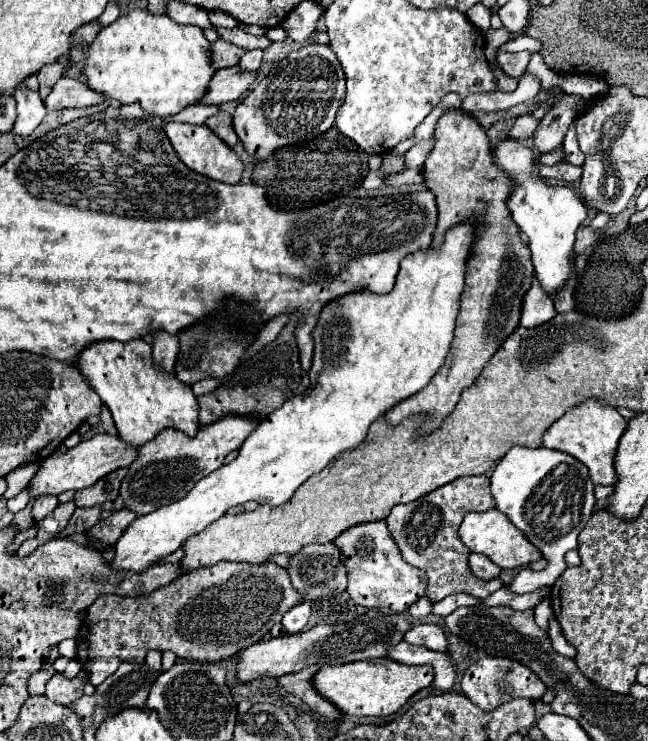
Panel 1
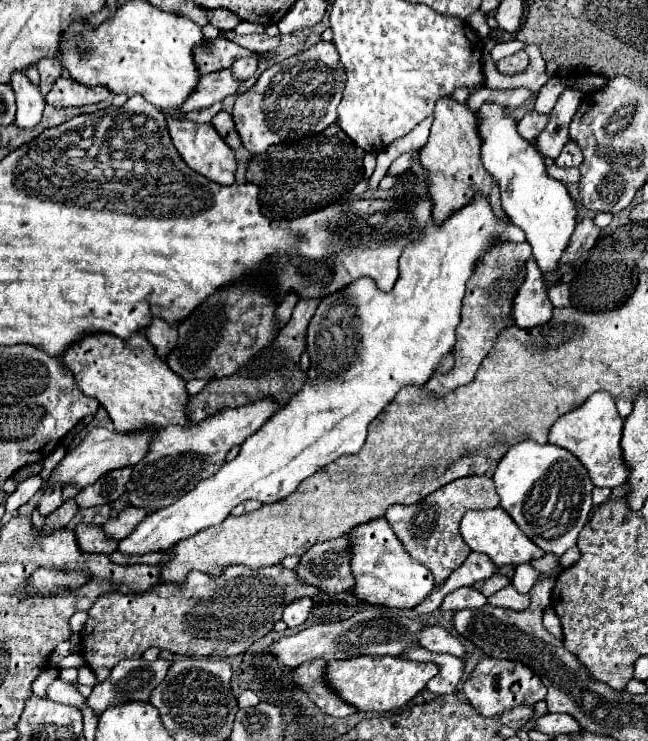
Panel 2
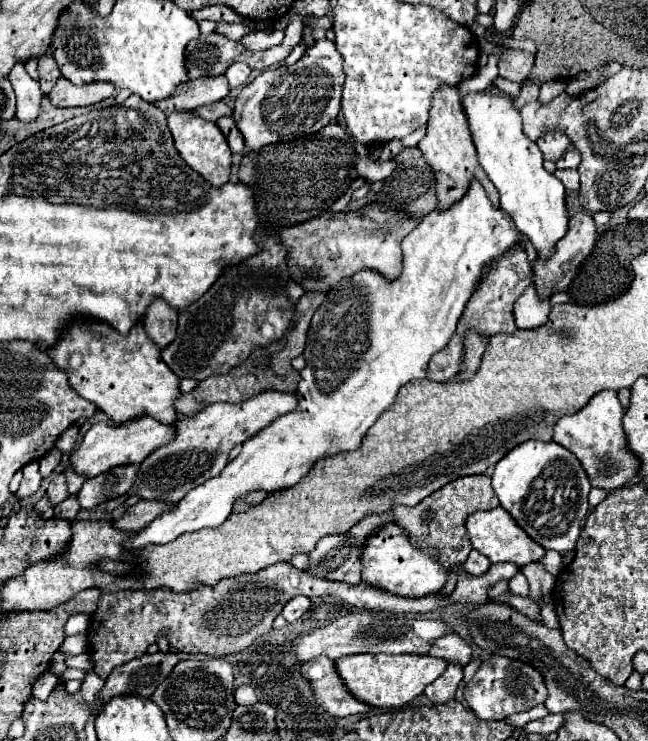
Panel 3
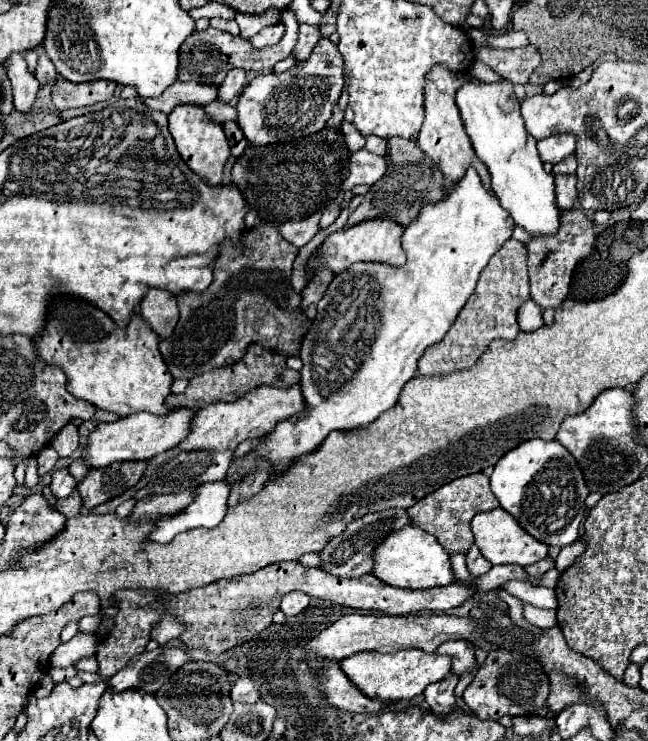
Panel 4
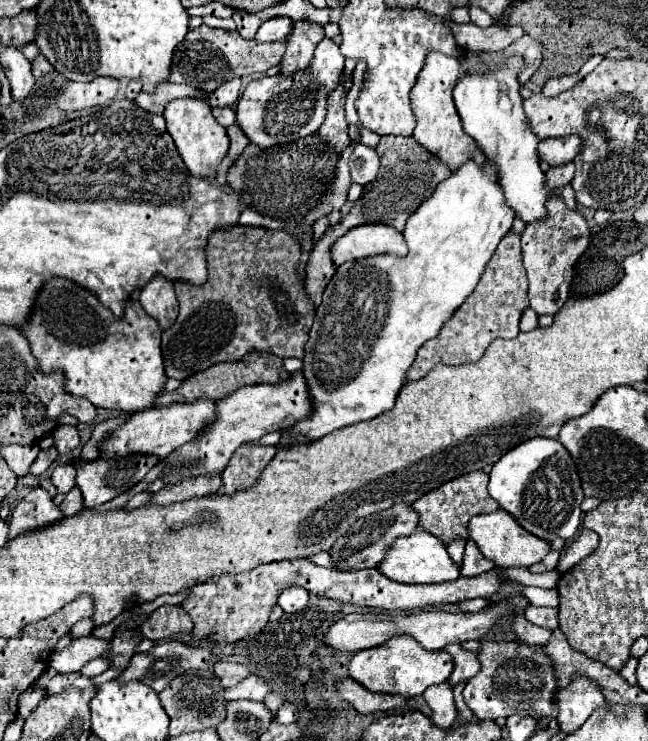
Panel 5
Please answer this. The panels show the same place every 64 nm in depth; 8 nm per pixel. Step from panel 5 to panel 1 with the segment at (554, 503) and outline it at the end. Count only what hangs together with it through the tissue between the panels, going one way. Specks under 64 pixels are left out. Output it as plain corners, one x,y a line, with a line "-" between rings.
514,446
512,452
508,452
496,466
492,478
490,478
490,492
494,498
494,508
500,510
548,560
548,566
540,572
532,572
527,576
527,570
521,568
514,580
506,584
506,588
514,594
526,594
534,592
540,586
552,586
556,578
568,568
564,554
568,550
578,548
578,534
590,520
590,512
594,510
596,498
594,498
594,484
588,476
588,468
578,462
570,454
562,454
558,450
548,450
548,448
524,448
524,446

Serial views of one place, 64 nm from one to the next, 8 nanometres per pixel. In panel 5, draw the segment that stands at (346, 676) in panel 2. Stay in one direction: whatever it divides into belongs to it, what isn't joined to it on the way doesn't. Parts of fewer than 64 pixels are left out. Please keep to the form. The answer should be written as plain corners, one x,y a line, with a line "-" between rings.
396,636
380,648
356,652
352,656
352,660
348,662
350,678
354,678
366,690
380,692
380,694
396,694
396,696
404,696
404,698
420,696
428,686
448,680
452,668
454,668
454,660
450,654
446,654
442,650
426,652
410,636

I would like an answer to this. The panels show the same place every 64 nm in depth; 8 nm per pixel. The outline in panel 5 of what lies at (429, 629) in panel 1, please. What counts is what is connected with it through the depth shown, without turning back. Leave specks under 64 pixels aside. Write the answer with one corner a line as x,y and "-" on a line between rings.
446,644
442,650
454,658
454,670
450,674
452,684
458,684
460,680
470,680
480,670
478,656
474,652
464,650
460,644

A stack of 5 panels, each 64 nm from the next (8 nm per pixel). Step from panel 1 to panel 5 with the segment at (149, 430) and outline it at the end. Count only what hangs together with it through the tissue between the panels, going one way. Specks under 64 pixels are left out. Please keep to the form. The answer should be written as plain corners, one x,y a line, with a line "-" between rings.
52,278
42,292
38,294
34,314
30,322
20,328
20,332
28,338
32,354
36,356
42,372
62,372
66,378
66,390
72,396
88,398
96,408
120,410
120,412
138,412
154,408
156,396
164,390
166,374
164,374
164,360
160,350
160,334
156,320
152,320
138,302
128,302
124,318
116,318
108,308
100,304
100,300
76,286
66,278

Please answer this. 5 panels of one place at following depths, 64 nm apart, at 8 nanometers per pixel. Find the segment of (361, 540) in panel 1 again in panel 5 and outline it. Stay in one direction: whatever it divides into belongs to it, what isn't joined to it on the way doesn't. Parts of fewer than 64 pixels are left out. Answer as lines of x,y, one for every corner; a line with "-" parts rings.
420,526
416,532
412,532
412,536
404,536
404,540
396,540
396,544
388,548
388,554
380,562
378,570
384,572
384,576
388,576
390,580
400,584
442,584
452,582
460,576
460,570
448,556
446,546
440,544
436,536
422,530

